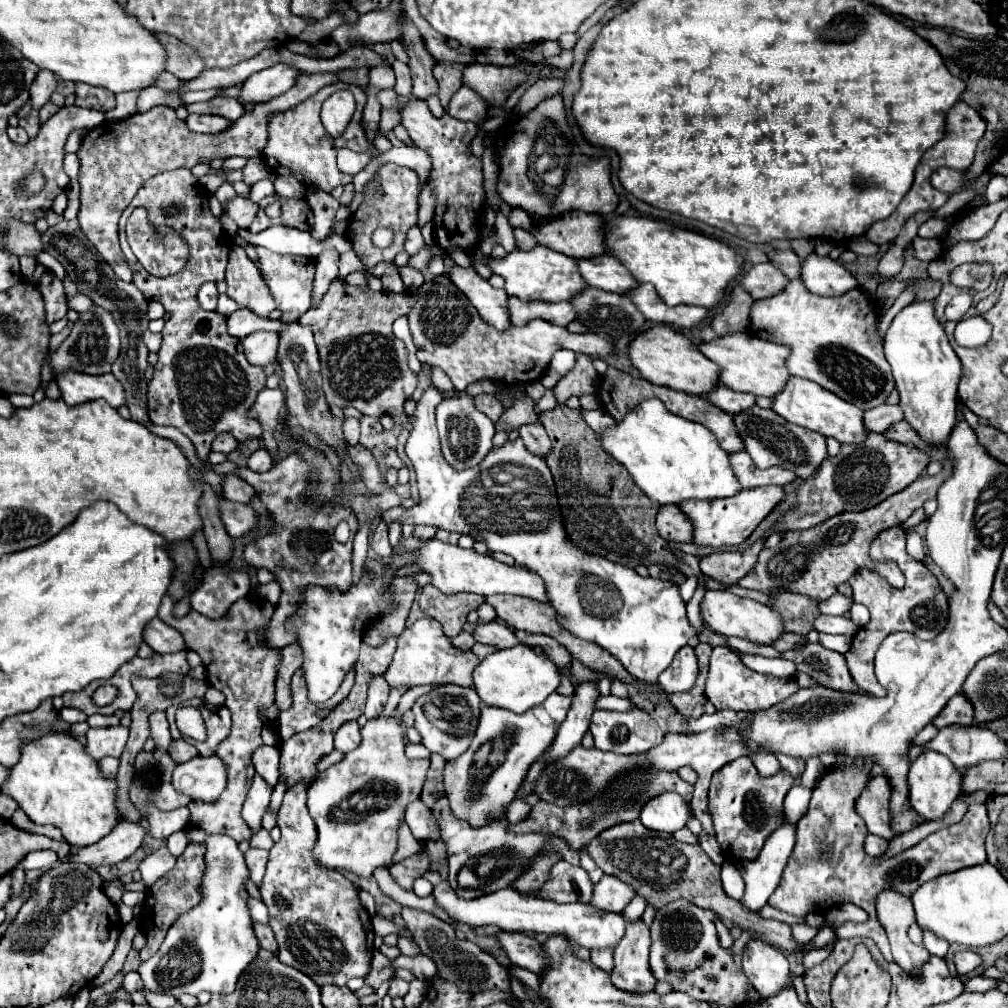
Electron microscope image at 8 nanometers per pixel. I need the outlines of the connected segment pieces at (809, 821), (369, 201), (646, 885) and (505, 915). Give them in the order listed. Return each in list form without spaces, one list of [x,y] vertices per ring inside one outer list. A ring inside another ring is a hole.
[[[856,766],[830,768],[828,772],[824,772],[820,784],[814,788],[808,812],[798,820],[798,840],[790,854],[790,864],[786,866],[782,880],[776,892],[768,900],[768,904],[782,912],[804,916],[810,902],[816,908],[826,900],[852,902],[864,908],[870,920],[864,923],[842,924],[835,931],[837,937],[839,939],[850,939],[854,936],[872,938],[878,944],[884,958],[892,960],[887,934],[876,920],[876,896],[884,890],[894,890],[910,898],[922,884],[926,884],[932,878],[986,862],[984,838],[990,830],[990,820],[988,820],[986,804],[970,804],[966,816],[958,824],[952,824],[952,828],[942,828],[932,836],[928,836],[926,840],[922,840],[920,844],[892,858],[880,860],[864,852],[864,840],[868,830],[864,820],[858,816],[854,808],[864,786],[868,786],[868,780],[870,774],[862,772]]]
[[[386,164],[381,166],[376,176],[380,178],[380,196],[366,196],[360,204],[360,208],[354,214],[354,220],[350,220],[348,226],[348,240],[360,250],[366,252],[376,264],[378,262],[392,262],[394,256],[398,252],[404,250],[404,240],[410,228],[416,226],[418,222],[418,176],[414,170],[410,168],[398,166],[396,164]],[[380,226],[388,226],[394,228],[394,246],[386,248],[386,250],[378,250],[374,248],[370,236],[376,228]]]
[[[636,820],[628,824],[618,824],[616,828],[608,828],[608,832],[602,832],[596,840],[588,844],[588,854],[592,856],[596,866],[604,870],[604,874],[616,876],[618,880],[630,884],[634,892],[640,894],[646,900],[646,904],[654,906],[656,910],[682,898],[700,908],[712,910],[726,928],[740,926],[742,930],[748,930],[752,940],[762,940],[772,946],[780,946],[788,952],[796,952],[800,948],[800,944],[792,940],[788,924],[778,920],[764,920],[762,916],[752,916],[752,912],[744,912],[744,908],[740,908],[738,900],[732,900],[724,894],[720,884],[720,866],[708,858],[700,844],[680,844],[678,840],[674,840],[672,834],[652,832],[644,828],[640,820]],[[614,840],[616,854],[608,854],[606,844]]]
[[[448,878],[434,886],[434,898],[440,908],[444,908],[452,918],[460,924],[468,926],[488,926],[496,924],[506,932],[542,932],[548,936],[568,936],[576,940],[580,946],[592,950],[600,946],[616,946],[624,936],[624,920],[620,914],[612,912],[596,912],[590,904],[556,904],[552,900],[536,898],[536,896],[522,896],[516,894],[512,888],[496,890],[492,894],[474,898],[474,900],[460,900],[452,894]]]

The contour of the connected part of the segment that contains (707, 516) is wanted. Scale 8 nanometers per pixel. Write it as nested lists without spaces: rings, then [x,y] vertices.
[[[768,486],[768,488],[750,488],[742,490],[740,496],[732,496],[728,500],[688,500],[688,504],[680,504],[684,514],[694,524],[694,542],[702,546],[738,546],[750,538],[750,534],[758,528],[758,524],[784,500],[784,488]]]

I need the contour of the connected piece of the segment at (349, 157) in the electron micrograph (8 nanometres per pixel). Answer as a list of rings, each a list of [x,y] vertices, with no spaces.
[[[366,132],[366,138],[370,142],[370,152],[352,152],[352,150],[347,148],[340,148],[338,150],[338,168],[340,168],[340,172],[356,176],[360,170],[366,168],[370,158],[378,154],[378,150],[372,144],[372,134],[370,132]]]

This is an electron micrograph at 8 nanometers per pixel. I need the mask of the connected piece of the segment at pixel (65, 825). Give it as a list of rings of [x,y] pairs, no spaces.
[[[64,732],[48,734],[24,746],[22,758],[12,768],[2,792],[8,792],[32,822],[58,826],[72,848],[96,844],[124,820],[124,812],[116,806],[116,780],[102,776],[98,762]]]

